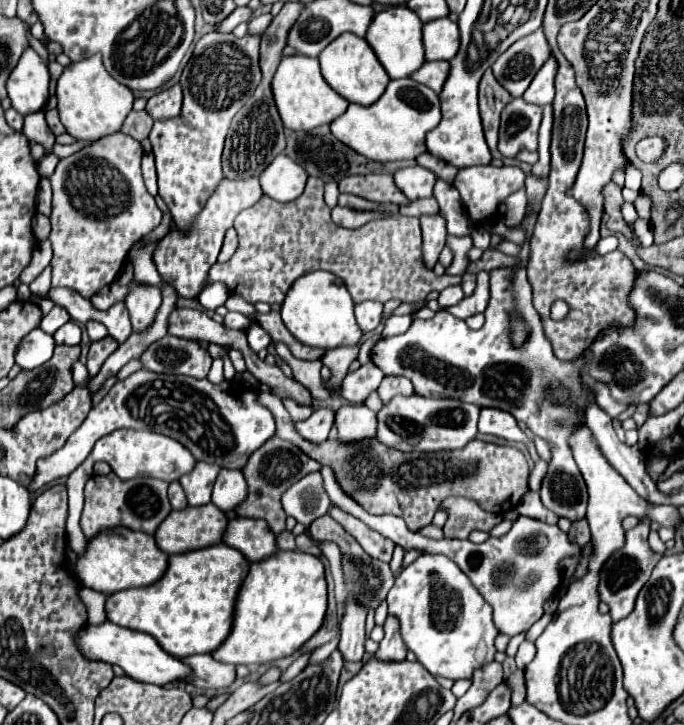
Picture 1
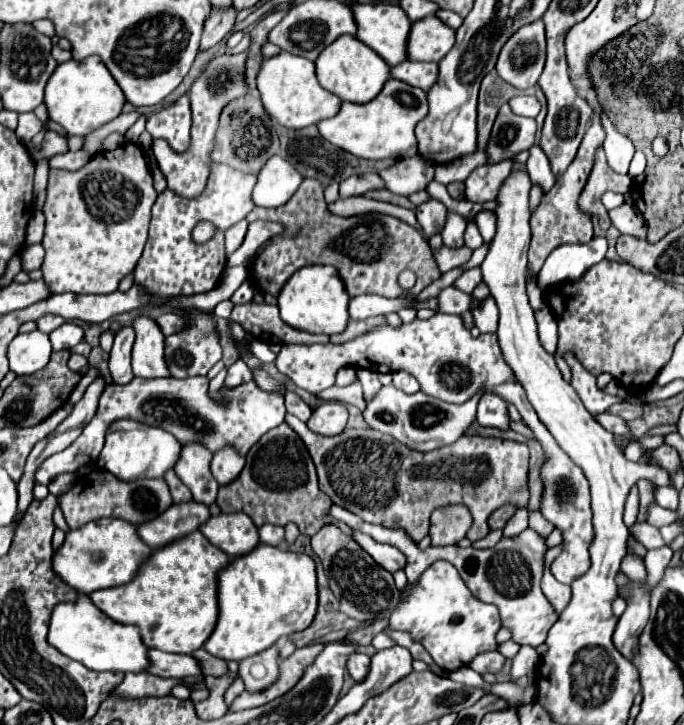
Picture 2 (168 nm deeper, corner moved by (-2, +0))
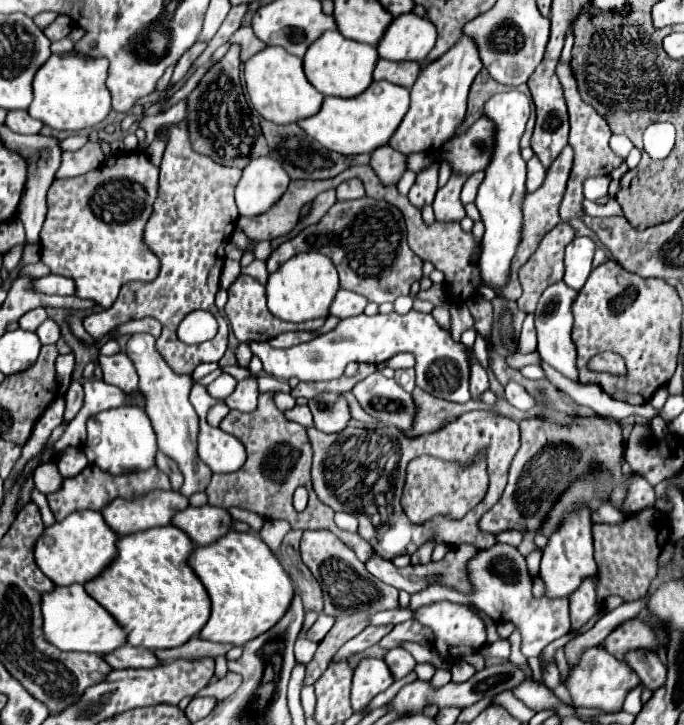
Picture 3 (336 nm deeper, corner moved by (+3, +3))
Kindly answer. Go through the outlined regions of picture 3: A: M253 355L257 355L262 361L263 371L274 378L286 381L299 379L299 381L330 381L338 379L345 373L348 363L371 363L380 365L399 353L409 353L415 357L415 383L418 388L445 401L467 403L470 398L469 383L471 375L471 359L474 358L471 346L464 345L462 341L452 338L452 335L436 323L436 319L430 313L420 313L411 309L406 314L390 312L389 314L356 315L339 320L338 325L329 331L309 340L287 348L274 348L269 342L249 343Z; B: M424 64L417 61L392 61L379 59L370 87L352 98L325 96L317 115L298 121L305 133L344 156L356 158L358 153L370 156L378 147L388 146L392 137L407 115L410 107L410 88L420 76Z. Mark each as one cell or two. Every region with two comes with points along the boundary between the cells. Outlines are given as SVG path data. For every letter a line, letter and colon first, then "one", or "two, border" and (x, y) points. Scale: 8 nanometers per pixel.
A: one
B: two, border (373, 81), (385, 79), (394, 84), (405, 86), (408, 89)

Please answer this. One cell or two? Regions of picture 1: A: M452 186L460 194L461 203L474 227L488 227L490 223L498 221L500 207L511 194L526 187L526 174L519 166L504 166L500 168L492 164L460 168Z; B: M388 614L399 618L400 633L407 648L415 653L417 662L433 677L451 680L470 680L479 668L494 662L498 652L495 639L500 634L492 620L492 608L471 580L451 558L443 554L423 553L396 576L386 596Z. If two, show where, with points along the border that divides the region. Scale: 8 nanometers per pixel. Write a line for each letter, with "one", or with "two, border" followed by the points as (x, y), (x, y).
A: one
B: one

